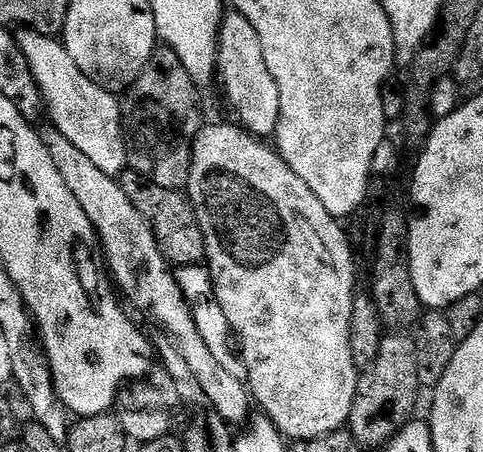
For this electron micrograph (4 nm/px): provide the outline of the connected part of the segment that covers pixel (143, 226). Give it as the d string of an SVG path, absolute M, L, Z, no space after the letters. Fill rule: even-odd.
M43 125L38 129L38 138L44 143L44 147L48 147L48 155L52 155L56 171L60 171L68 191L72 191L76 203L80 203L84 215L88 215L92 227L98 233L98 244L104 254L105 264L121 296L126 296L140 312L147 313L158 324L157 328L173 341L180 355L184 355L184 360L195 373L200 387L204 387L206 405L214 408L211 410L227 425L245 426L251 416L250 409L252 410L249 388L243 378L231 375L224 363L217 361L216 355L208 351L208 343L200 339L200 331L190 313L190 306L182 296L175 270L158 246L149 222L141 217L115 178L98 169L88 156L79 151L53 125Z

